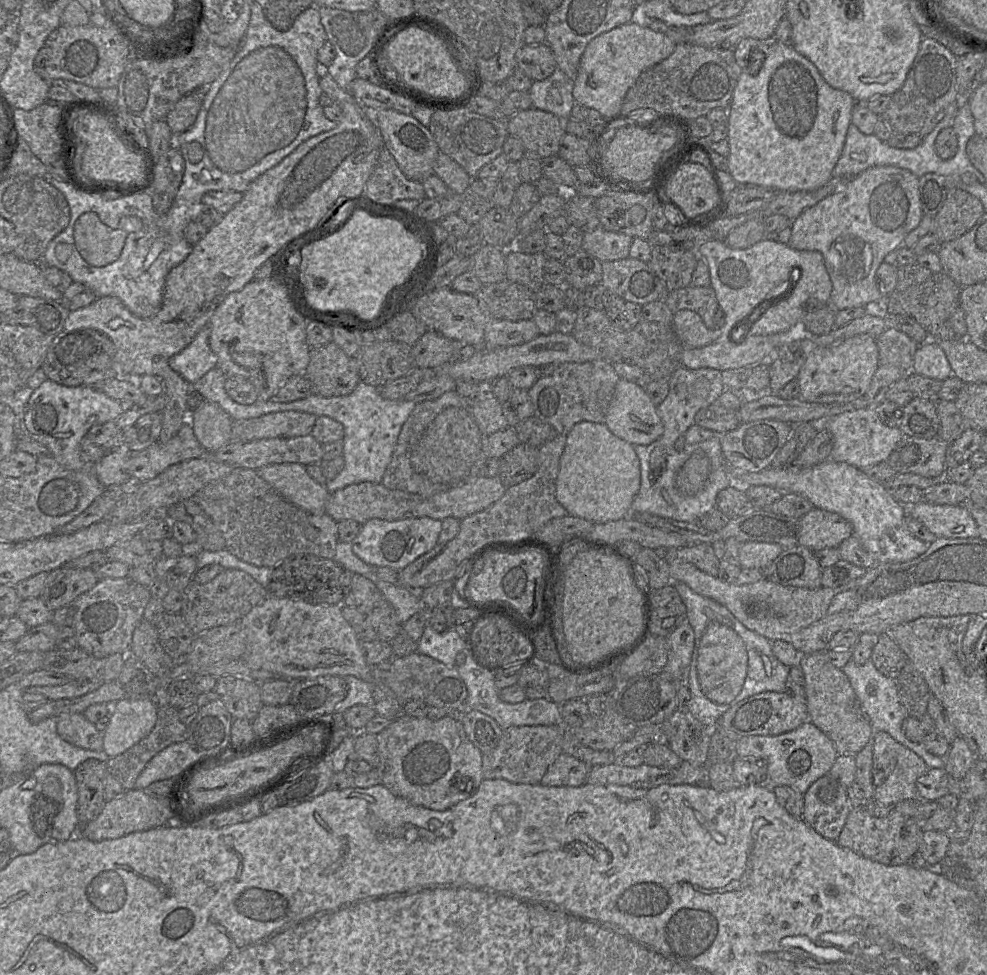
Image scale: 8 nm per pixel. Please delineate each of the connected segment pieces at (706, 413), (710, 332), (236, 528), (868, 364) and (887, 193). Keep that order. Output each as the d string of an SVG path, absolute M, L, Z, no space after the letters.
M716 401L696 414L695 425L723 435L741 425L740 412L725 408Z
M691 310L674 314L672 326L684 348L701 348L716 341L720 330L709 329L700 315Z
M234 467L225 477L211 481L192 498L222 533L225 549L240 560L256 565L274 568L293 554L313 554L333 559L338 543L337 521L326 513L314 514L284 499L256 470Z
M861 334L833 346L819 346L812 337L801 336L804 362L797 376L799 398L807 402L840 404L857 400L869 389L879 367L876 338Z
M894 166L873 167L847 180L839 190L805 209L792 221L791 237L787 245L796 250L818 251L822 254L832 283L830 304L836 311L865 307L871 302L882 305L883 298L888 295L882 295L877 289L877 269L888 255L902 246L906 235L919 225L923 215L918 176Z

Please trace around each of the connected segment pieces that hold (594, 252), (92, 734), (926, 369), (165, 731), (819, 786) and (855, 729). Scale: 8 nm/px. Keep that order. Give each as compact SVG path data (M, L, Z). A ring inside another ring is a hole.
M599 226L584 232L581 249L601 262L620 260L629 257L632 239L625 233Z
M83 713L65 714L57 718L57 732L66 742L94 752L103 750L103 734Z
M933 340L918 346L911 372L939 381L944 381L953 375L946 354Z
M171 706L158 710L157 721L150 734L106 762L108 774L126 791L135 789L137 778L154 756L174 743L186 741L187 725L180 721L178 712Z
M826 774L803 795L802 819L822 837L836 842L852 809L847 788Z
M826 651L800 655L798 664L805 676L808 719L833 742L839 755L855 756L868 744L875 732L862 711L860 701L847 676L842 669L831 663Z

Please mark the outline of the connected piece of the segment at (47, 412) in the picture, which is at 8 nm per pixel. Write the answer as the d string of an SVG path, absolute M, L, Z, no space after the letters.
M46 379L16 415L17 438L27 437L40 442L60 465L80 470L87 465L81 459L80 444L88 430L94 425L115 421L122 413L120 401L92 386L70 387Z

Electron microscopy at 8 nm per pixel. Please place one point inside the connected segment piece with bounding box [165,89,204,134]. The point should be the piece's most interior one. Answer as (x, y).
(183, 115)

